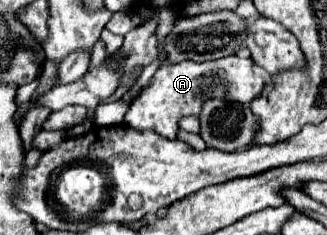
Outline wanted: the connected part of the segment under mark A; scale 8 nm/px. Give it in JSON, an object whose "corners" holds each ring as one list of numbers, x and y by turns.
{"corners":[[226,56,220,60,208,62,180,62,180,64,162,64,152,78,152,84,142,88,142,92,134,98,130,110,126,112,124,122,134,130,154,130,164,138,176,138,178,120,182,116,198,116,198,110,210,94,222,94,230,100,250,104,262,90,264,80,254,76,252,60]]}

